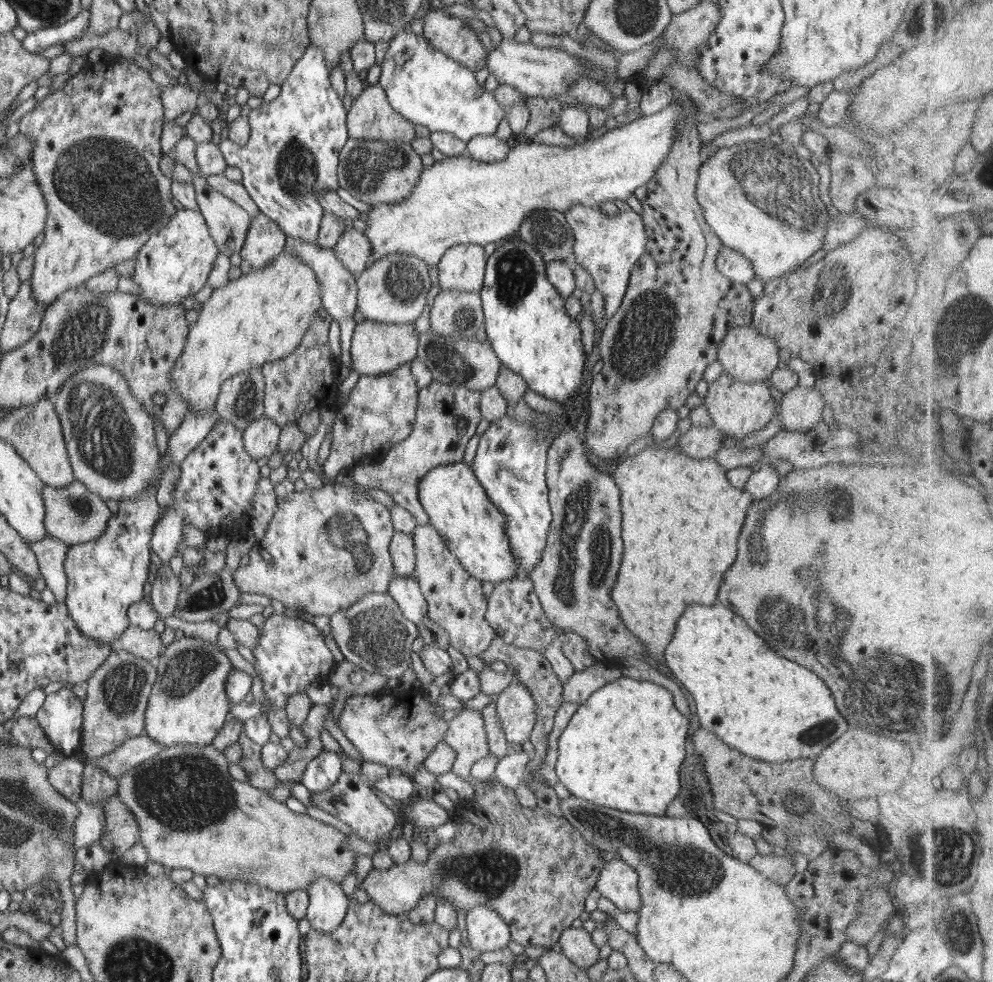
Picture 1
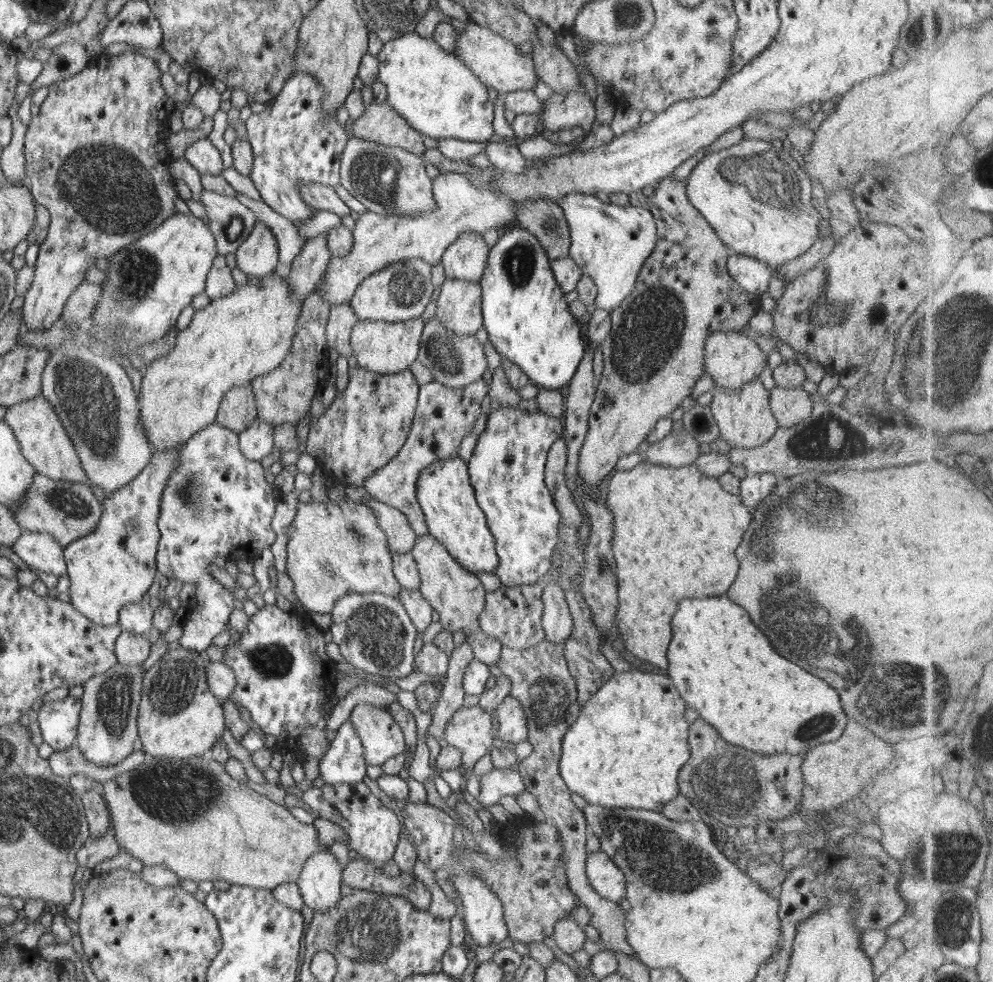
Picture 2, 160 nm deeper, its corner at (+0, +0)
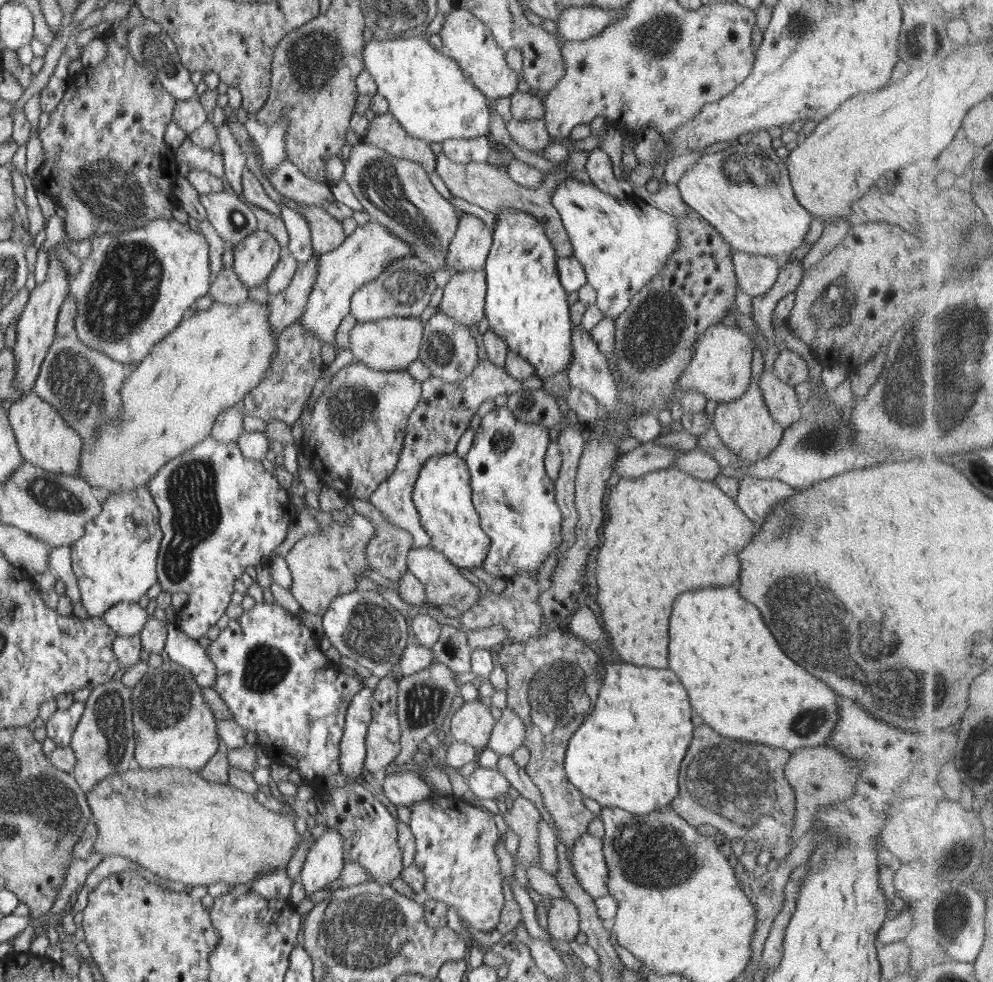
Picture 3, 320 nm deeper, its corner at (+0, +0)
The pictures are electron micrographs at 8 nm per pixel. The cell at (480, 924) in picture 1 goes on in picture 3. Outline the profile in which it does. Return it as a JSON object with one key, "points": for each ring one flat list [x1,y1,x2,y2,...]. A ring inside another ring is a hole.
{"points":[[430,794,415,802,407,811,409,820,406,825,414,838,413,864,424,877,425,894,437,902,442,902,446,908,451,908,458,919,469,928,483,932,493,930,499,922,499,912,503,906,502,875,495,855,498,822,483,809,464,806,462,801,454,796,440,797]]}

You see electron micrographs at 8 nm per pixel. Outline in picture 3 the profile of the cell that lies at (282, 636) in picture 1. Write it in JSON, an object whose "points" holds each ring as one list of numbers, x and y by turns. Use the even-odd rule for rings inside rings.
{"points":[[255,603,249,610,244,610,237,618,230,618,227,625,218,631,217,638,210,641,204,650,207,658,215,667,215,680,212,689,221,697,225,706,229,709,230,716,235,724,241,729,253,732,255,737,251,740,252,745,261,747,275,765,290,767,305,784,322,783,323,777,339,774,339,740,343,733,344,711,349,706,354,694,362,689,361,679,349,677,340,673,338,667,317,649,316,636,298,619,296,615,289,613,281,606,274,603]]}

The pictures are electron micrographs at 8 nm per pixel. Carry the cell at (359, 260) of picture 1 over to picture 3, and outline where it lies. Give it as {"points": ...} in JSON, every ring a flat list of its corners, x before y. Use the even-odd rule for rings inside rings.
{"points":[[284,198,282,202,305,219,315,255,331,252,341,245,345,238,341,230,341,221,331,217,321,206,298,203,287,198]]}

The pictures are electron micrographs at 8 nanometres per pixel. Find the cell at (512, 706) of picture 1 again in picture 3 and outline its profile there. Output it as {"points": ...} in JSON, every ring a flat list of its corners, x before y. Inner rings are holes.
{"points":[[506,706,501,709,499,720,494,722,490,738,486,744,493,753,501,756,510,756,513,751,522,746,525,739,525,725,516,713]]}

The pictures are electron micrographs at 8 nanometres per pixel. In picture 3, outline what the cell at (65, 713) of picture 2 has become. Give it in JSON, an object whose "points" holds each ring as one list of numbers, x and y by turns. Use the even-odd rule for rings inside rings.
{"points":[[73,701,67,709,56,711,44,722,45,732,55,746,64,747,70,745,70,737,77,727,84,703]]}

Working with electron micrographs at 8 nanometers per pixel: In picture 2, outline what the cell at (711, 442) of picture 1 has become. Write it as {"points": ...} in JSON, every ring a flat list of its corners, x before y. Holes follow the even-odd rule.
{"points":[[687,432,669,433,661,440,650,443,642,460,651,464,661,464,668,467,678,467,695,463,699,456,699,443]]}

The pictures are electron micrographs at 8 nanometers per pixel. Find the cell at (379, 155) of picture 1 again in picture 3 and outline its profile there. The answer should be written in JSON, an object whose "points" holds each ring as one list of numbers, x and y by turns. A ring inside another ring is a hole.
{"points":[[362,141,351,146,342,172,342,179,370,218,407,243,413,256,435,273,445,268,445,253,456,231,458,218,449,201,433,189,427,176,420,164,391,156]]}

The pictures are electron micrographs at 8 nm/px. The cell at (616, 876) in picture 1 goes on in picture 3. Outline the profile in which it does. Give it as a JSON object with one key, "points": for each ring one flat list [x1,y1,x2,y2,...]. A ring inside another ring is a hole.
{"points":[[587,832,581,834,572,844,572,857,571,870,581,889,593,899,605,896,609,871,602,855,602,839,593,837]]}

